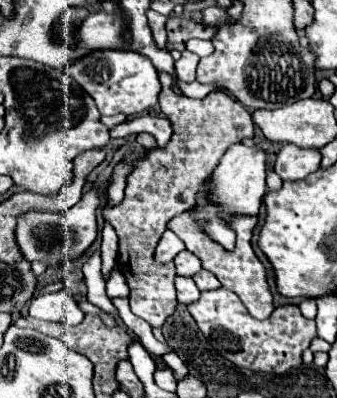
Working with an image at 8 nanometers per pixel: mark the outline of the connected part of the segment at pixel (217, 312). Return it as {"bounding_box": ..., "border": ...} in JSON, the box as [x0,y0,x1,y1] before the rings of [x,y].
{"bounding_box":[187,288,317,374],"border":[[[225,288],[201,292],[201,298],[189,304],[187,310],[195,318],[203,336],[223,358],[227,358],[239,368],[247,368],[255,372],[285,374],[291,368],[299,368],[303,350],[309,348],[311,340],[317,336],[315,320],[307,320],[301,314],[299,306],[295,304],[277,306],[269,318],[255,320],[239,302],[235,292]]]}

